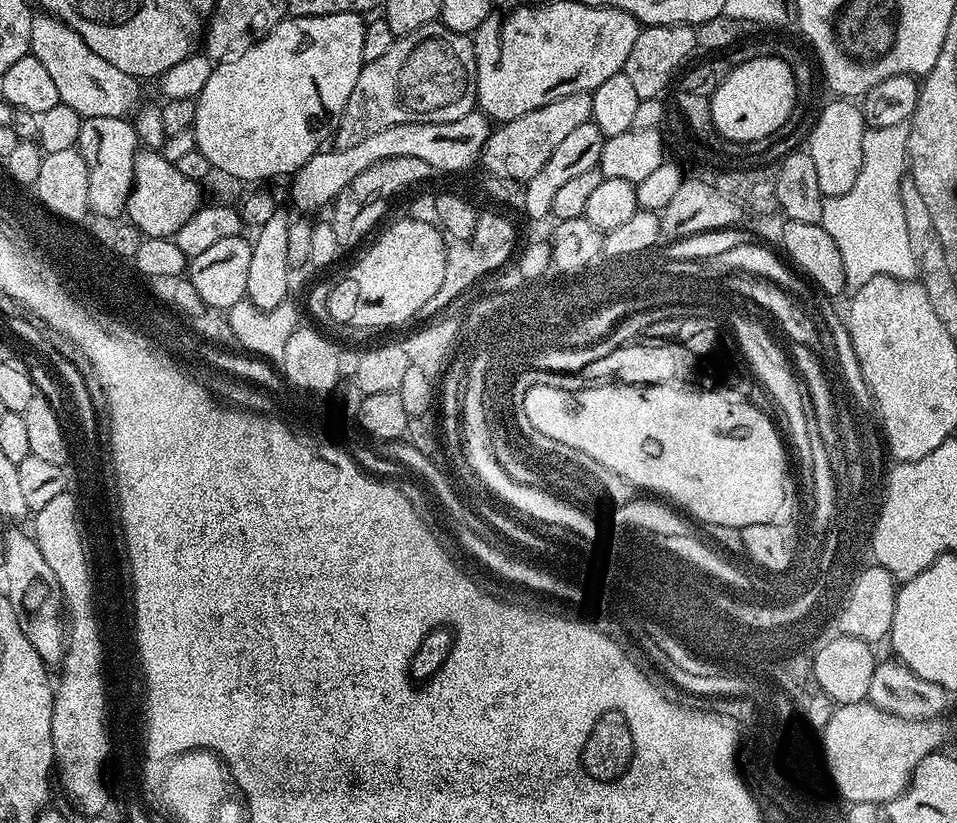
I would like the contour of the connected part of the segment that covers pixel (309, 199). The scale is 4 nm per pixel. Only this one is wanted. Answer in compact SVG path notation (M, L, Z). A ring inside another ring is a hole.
M473 110L454 122L431 124L422 118L408 118L405 124L388 122L374 134L362 138L362 142L354 142L349 148L336 148L315 152L306 163L291 177L292 200L301 208L301 213L310 214L315 208L331 205L342 190L362 174L370 166L390 158L419 158L433 173L464 172L472 163L481 159L488 141L490 121L483 112Z

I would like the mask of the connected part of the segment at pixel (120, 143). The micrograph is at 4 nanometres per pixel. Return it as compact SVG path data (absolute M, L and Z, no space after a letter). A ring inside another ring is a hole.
M83 117L76 148L88 167L88 207L97 217L112 218L128 207L134 178L134 158L138 151L136 128L131 119Z

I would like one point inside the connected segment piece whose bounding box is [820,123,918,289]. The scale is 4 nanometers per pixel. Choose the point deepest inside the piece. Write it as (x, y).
(868, 225)

